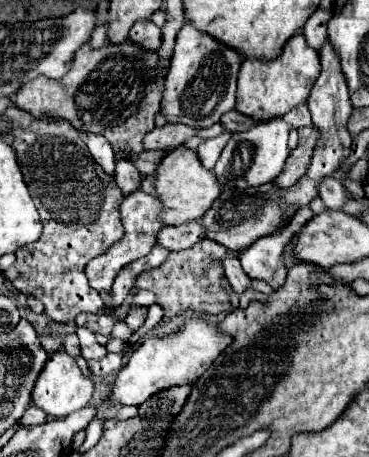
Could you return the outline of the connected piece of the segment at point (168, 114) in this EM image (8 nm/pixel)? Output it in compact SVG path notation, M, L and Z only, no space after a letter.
M185 21L177 33L171 67L165 79L165 93L161 101L161 113L165 119L169 123L183 123L203 129L217 123L223 113L235 109L235 81L241 63L243 55L239 51Z

